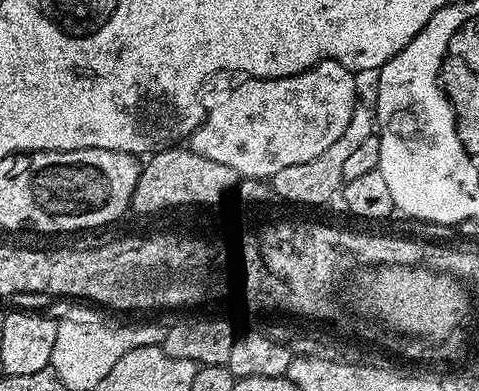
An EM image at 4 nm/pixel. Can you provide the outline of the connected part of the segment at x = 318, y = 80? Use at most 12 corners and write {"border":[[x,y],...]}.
{"border":[[322,61],[244,76],[189,148],[240,178],[317,159],[353,119],[356,74]]}

